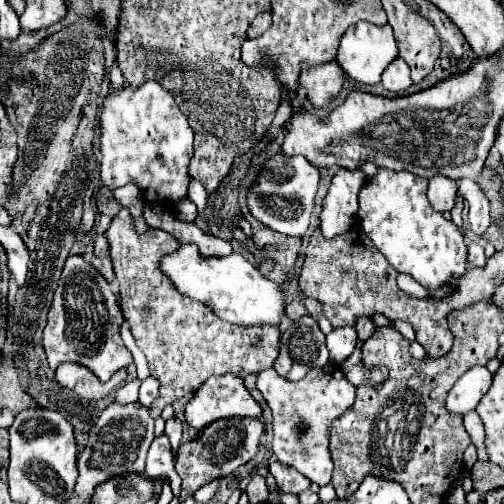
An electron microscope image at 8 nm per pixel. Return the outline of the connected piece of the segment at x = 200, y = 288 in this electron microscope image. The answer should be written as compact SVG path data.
M182 245L180 251L162 259L162 271L170 281L192 299L208 305L220 319L242 325L274 325L278 327L286 317L286 291L282 285L266 279L246 257L232 253L228 257L202 257L196 245Z

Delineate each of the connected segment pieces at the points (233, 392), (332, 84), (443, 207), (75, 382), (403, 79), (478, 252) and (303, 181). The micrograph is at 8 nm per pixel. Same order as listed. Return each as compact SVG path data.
M214 375L210 377L194 395L194 399L186 405L186 423L194 429L206 427L206 423L212 423L214 419L222 417L262 417L260 405L252 399L248 389L244 387L244 381L236 375Z
M336 61L324 63L322 67L306 67L300 75L300 87L308 91L308 101L316 109L324 109L340 93L344 83L344 71Z
M438 175L434 179L430 179L430 187L428 187L428 201L432 203L432 207L440 213L444 211L452 211L456 205L456 197L458 197L458 187L456 181L444 175Z
M62 363L56 369L56 381L62 387L72 389L74 393L78 393L84 399L102 399L126 381L126 369L116 371L116 375L110 381L102 383L90 369L82 367L78 363Z
M396 57L382 73L382 85L388 89L388 91L404 91L412 85L412 79L410 79L410 67L406 65L404 59Z
M468 243L468 263L480 267L482 263L486 263L486 255L484 249L478 243Z
M284 153L274 155L258 175L256 185L250 189L248 205L252 215L266 227L284 233L304 237L310 225L310 215L314 211L314 197L318 193L320 171L302 157L288 157Z

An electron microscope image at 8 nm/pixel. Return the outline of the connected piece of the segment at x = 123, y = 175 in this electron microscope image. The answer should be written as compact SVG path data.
M148 81L142 87L130 87L126 83L122 93L110 89L100 111L100 131L100 177L106 187L116 189L136 181L144 199L150 203L186 197L194 131L170 91L162 89L156 81Z

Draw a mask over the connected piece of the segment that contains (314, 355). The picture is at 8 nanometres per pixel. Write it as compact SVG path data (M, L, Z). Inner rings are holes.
M302 315L282 333L280 355L274 369L288 381L300 381L310 369L326 363L328 349L324 333L312 315Z

